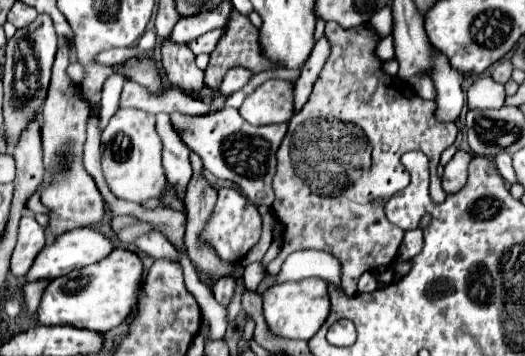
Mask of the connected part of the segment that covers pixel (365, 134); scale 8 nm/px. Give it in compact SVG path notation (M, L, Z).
M326 22L326 36L332 44L332 54L314 82L314 90L306 106L290 120L288 132L276 154L276 178L272 180L276 198L272 210L284 226L284 234L282 252L268 264L268 274L276 274L286 256L296 250L326 250L342 262L344 294L354 296L360 274L378 264L390 264L402 242L404 230L392 226L384 214L384 202L388 196L404 188L404 170L400 166L402 154L420 150L428 156L432 190L438 192L438 202L442 202L446 194L440 186L440 178L436 176L436 168L440 154L456 140L456 124L438 122L432 112L432 100L424 100L416 96L416 92L406 92L406 86L402 86L400 80L394 80L382 70L384 62L376 56L380 36L370 24L344 30L342 26L336 26L336 22Z

